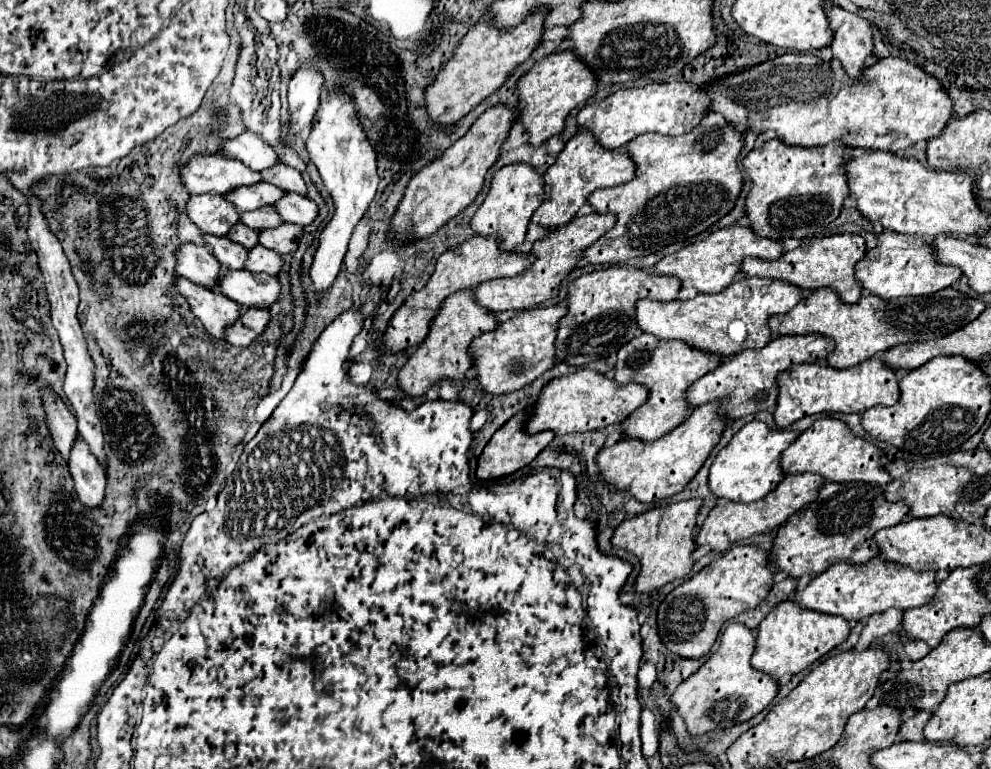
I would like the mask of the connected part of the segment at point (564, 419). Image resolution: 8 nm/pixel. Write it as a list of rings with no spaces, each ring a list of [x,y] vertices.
[[[577,370],[575,374],[551,380],[543,388],[537,404],[533,406],[533,416],[529,418],[525,430],[529,434],[537,434],[543,430],[551,430],[555,434],[601,430],[609,424],[623,422],[633,410],[637,410],[647,402],[647,396],[649,396],[647,386],[617,384],[615,380],[595,370]]]

